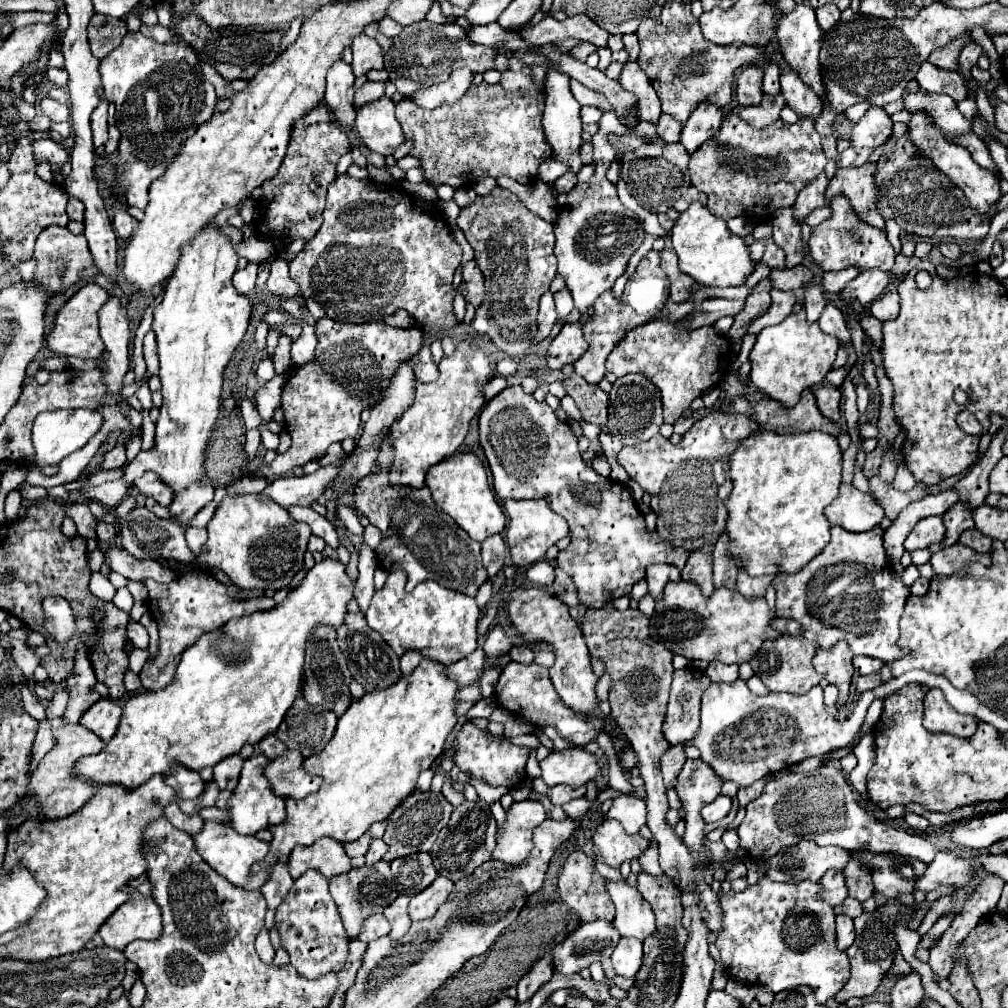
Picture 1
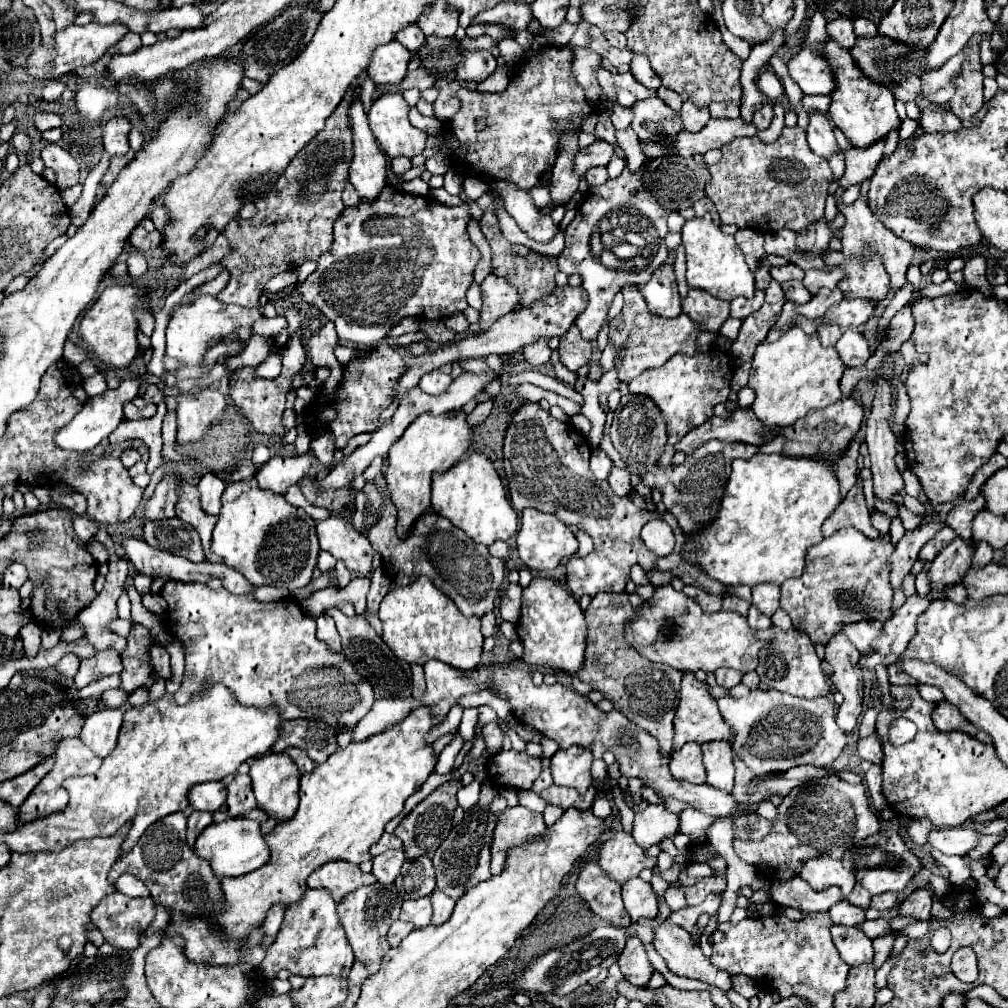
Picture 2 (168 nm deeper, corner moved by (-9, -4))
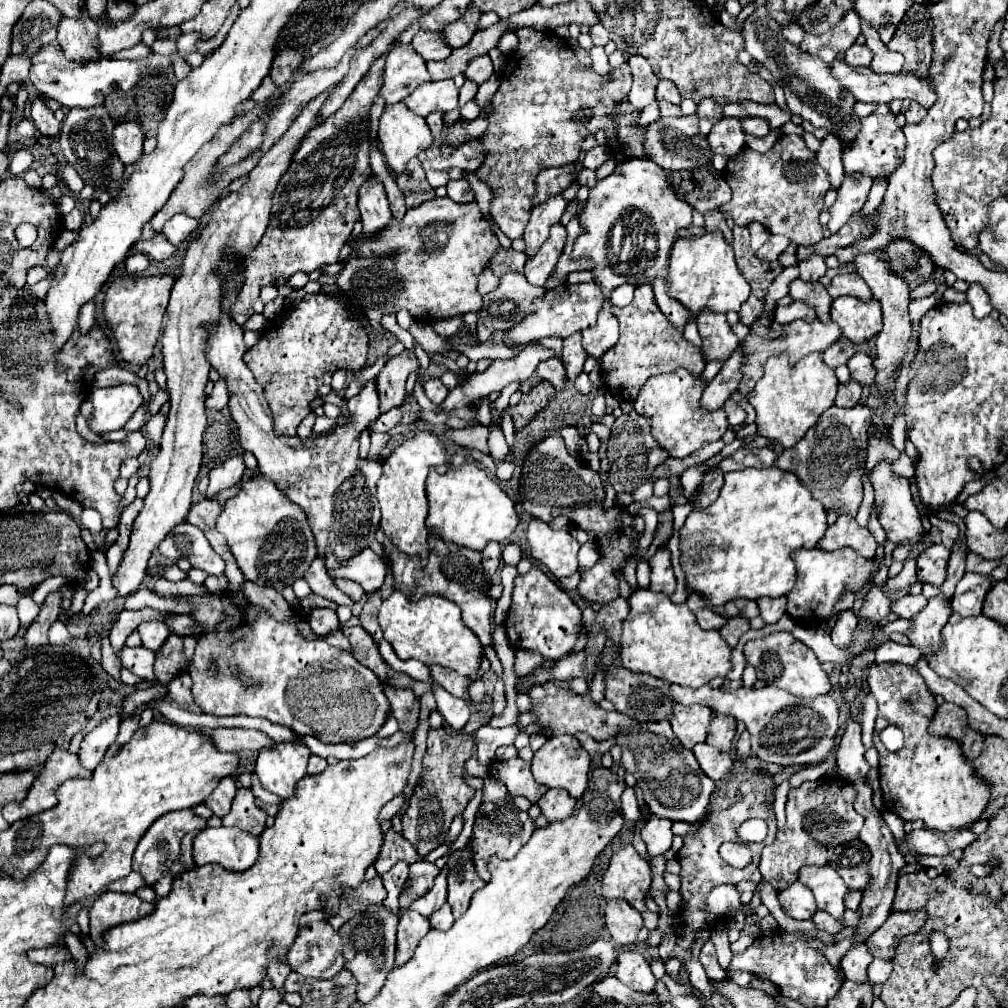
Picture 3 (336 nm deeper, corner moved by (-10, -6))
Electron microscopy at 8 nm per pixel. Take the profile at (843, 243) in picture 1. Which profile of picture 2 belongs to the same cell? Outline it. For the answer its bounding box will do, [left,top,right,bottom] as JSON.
[838,256,890,302]

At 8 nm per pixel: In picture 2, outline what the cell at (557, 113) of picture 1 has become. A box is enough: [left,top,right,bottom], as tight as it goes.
[540,134,580,214]

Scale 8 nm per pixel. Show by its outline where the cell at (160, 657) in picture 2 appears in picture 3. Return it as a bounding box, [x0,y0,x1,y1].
[169,672,191,704]

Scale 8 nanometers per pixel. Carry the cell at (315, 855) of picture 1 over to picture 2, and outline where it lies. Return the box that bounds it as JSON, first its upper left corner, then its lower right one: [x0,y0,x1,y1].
[308,862,376,904]

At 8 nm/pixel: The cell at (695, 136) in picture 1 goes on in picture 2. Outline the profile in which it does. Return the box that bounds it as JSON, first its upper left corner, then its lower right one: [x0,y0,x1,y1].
[710,102,740,118]

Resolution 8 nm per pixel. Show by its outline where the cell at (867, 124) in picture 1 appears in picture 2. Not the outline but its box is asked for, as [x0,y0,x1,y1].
[838,140,884,188]

